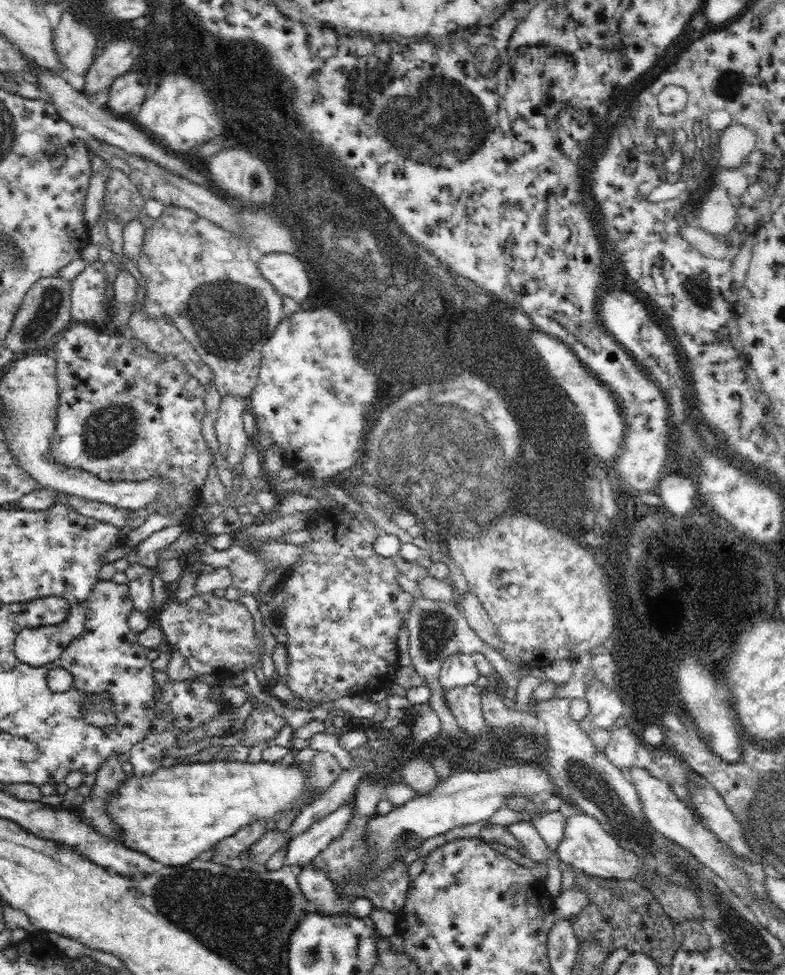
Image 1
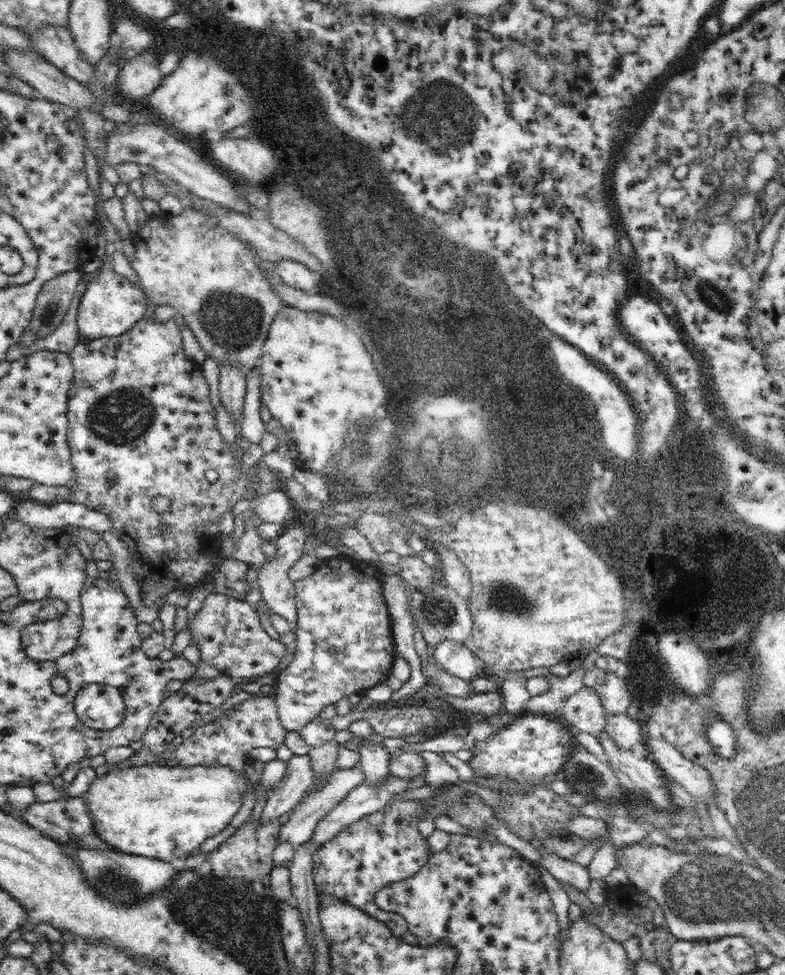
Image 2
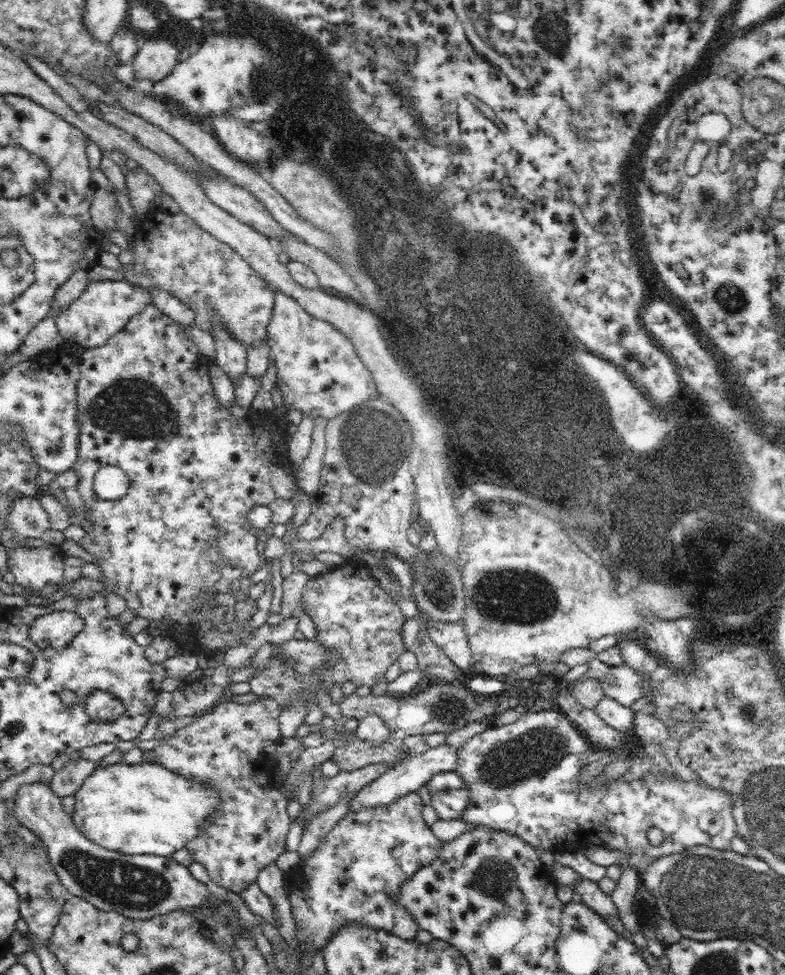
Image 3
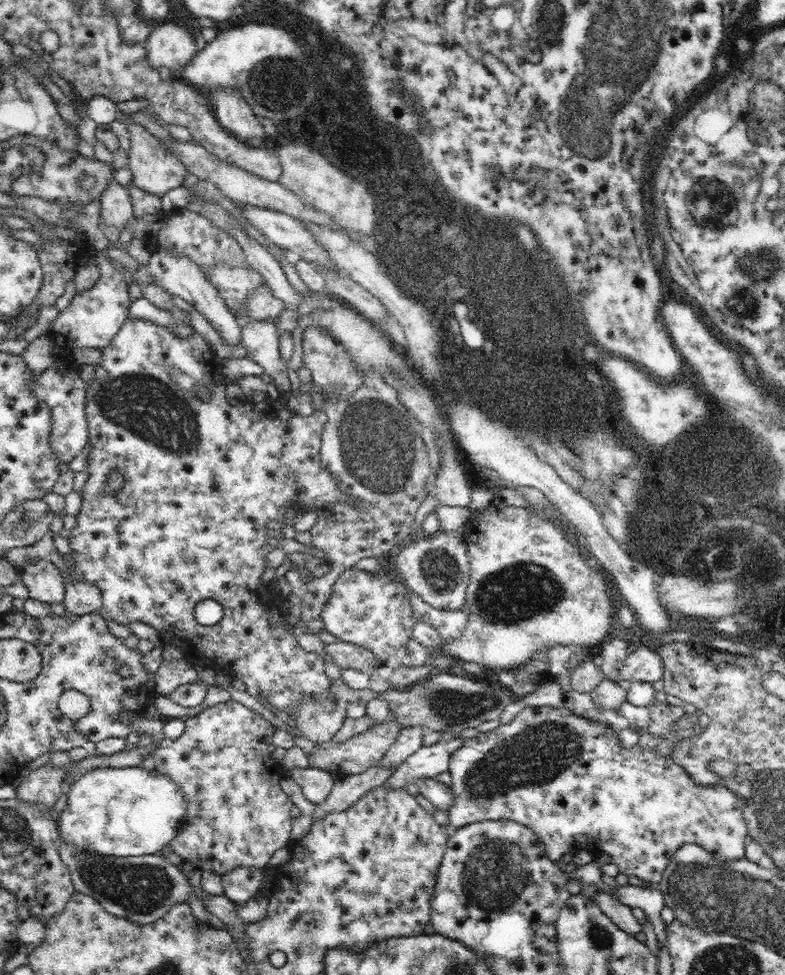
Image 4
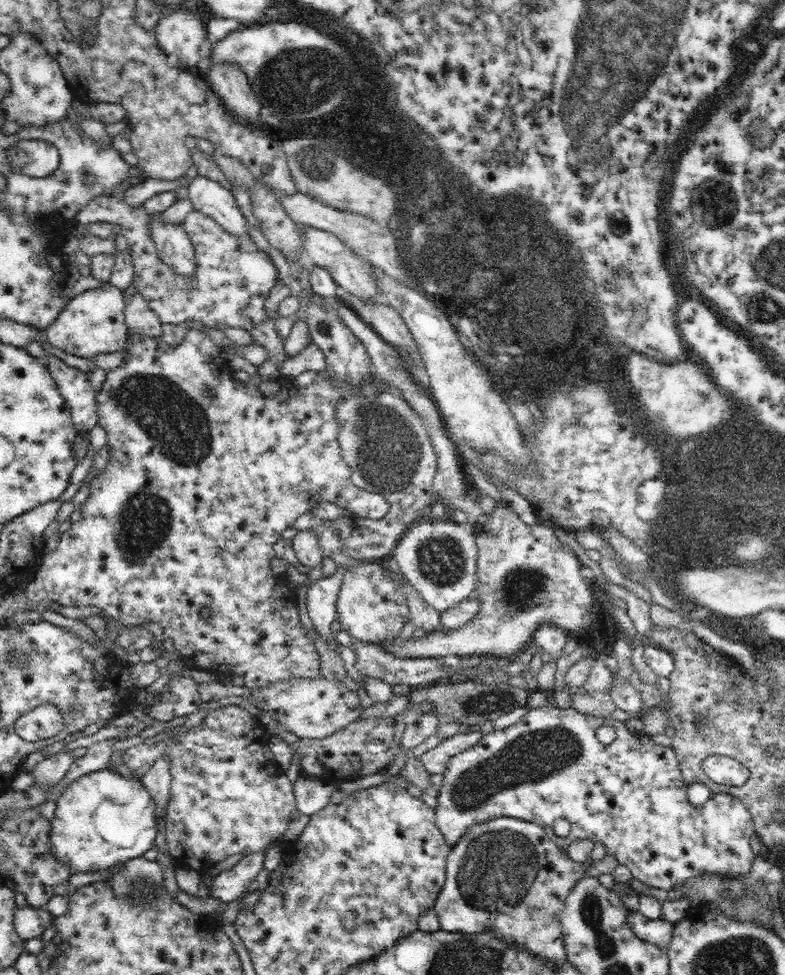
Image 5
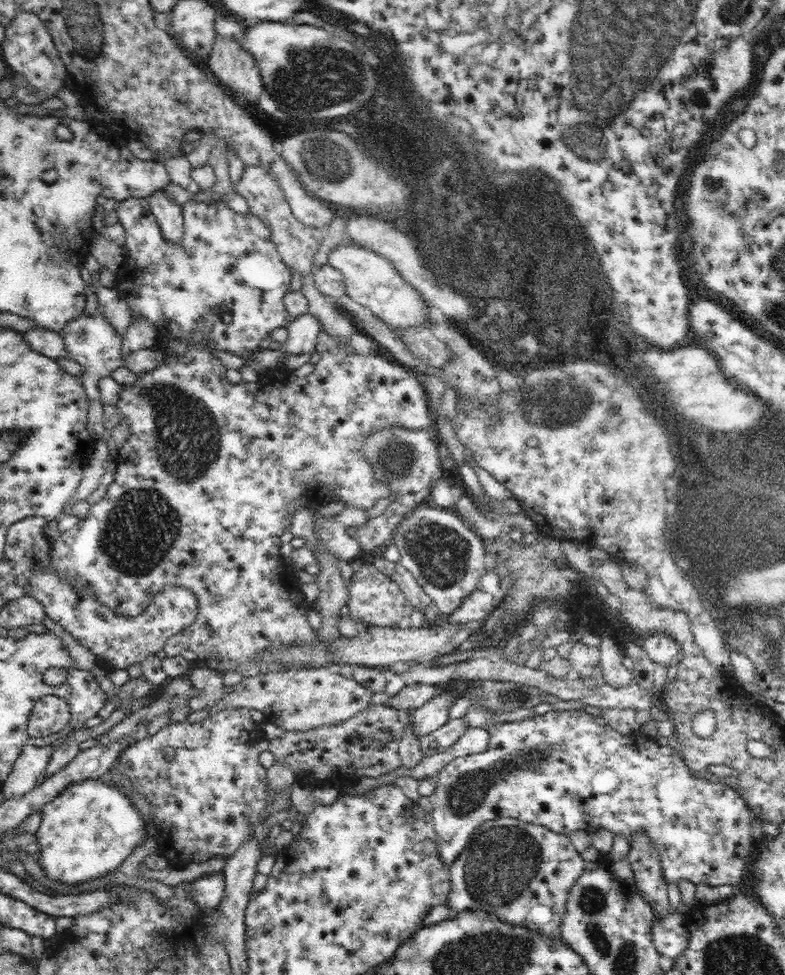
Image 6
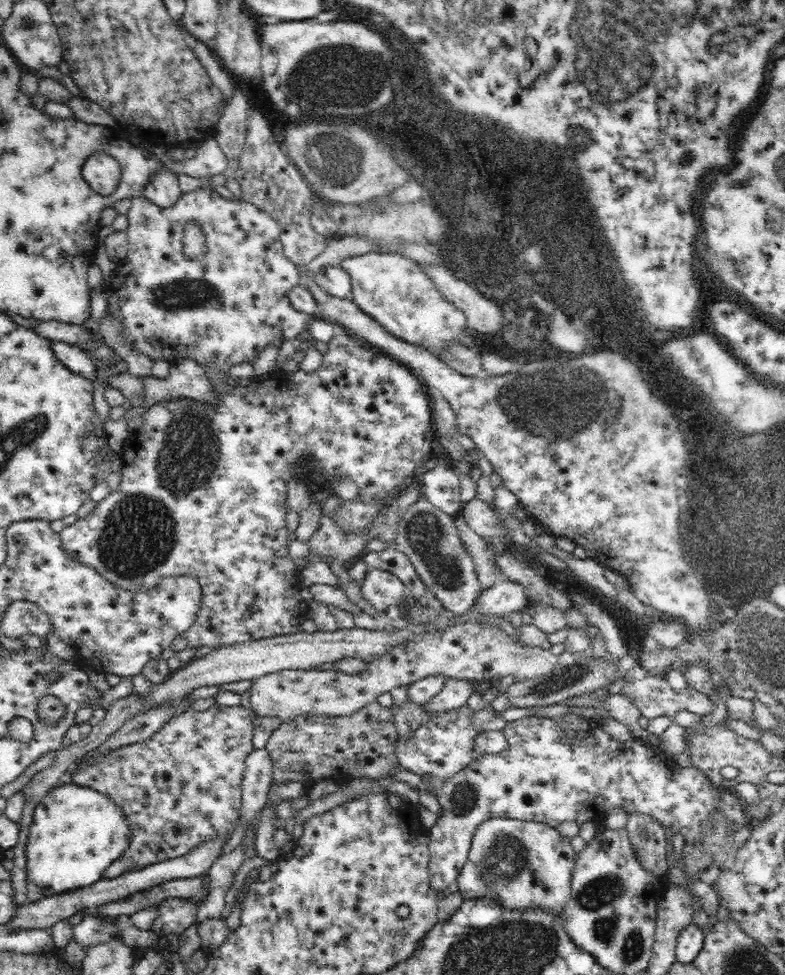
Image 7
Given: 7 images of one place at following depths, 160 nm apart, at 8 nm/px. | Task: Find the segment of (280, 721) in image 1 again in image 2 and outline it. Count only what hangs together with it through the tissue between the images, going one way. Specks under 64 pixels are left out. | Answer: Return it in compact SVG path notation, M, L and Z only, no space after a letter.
M260 694L234 703L236 708L232 710L228 720L215 720L190 731L184 736L181 745L173 748L174 760L184 768L190 768L194 764L206 764L206 766L227 767L233 772L242 772L248 760L248 754L253 748L278 747L284 743L287 731L280 725L277 711L277 702L274 696Z

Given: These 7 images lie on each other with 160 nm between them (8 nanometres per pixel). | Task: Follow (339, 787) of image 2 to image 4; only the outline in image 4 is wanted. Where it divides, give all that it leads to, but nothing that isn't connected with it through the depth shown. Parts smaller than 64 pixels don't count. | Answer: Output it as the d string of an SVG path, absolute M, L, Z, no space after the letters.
M402 727L396 742L392 743L391 748L387 750L378 765L384 768L400 766L422 746L422 737L426 732L428 731L422 727Z

